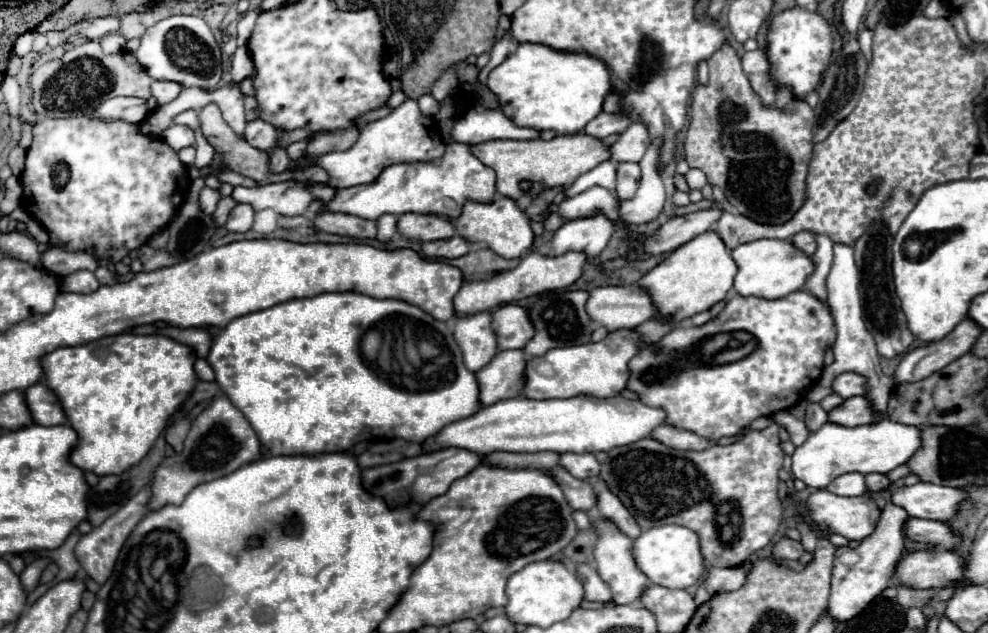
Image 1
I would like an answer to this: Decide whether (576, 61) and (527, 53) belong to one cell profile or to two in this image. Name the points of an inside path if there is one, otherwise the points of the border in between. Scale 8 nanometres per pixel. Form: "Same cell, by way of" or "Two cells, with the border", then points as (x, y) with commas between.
Same cell, by way of (552, 59)

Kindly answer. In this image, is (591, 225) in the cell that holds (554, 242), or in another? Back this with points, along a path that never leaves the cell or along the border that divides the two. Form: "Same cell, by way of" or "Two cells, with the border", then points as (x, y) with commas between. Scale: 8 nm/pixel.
Same cell, by way of (572, 231)

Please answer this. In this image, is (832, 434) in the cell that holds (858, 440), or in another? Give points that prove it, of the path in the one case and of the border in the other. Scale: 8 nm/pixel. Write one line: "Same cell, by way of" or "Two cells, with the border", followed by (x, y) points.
Same cell, by way of (846, 437)

